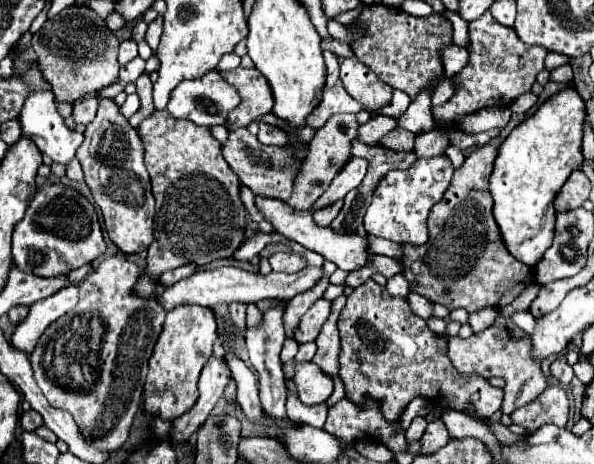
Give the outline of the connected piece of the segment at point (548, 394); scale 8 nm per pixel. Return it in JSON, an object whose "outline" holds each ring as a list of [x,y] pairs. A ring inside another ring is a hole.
{"outline":[[[547,387],[531,405],[515,409],[511,413],[511,421],[525,427],[527,431],[535,431],[545,423],[553,423],[557,427],[565,427],[569,419],[569,401],[567,393],[561,387]]]}

